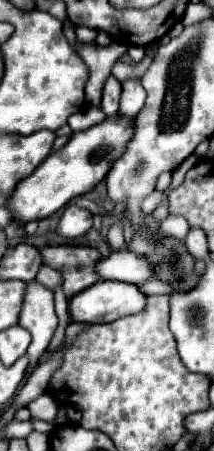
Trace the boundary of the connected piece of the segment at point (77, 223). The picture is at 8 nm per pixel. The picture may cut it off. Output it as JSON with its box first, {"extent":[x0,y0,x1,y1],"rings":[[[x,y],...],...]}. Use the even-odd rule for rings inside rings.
{"extent":[57,205,93,239],"rings":[[[67,205],[57,223],[57,235],[61,235],[63,239],[77,239],[85,235],[91,227],[93,227],[93,215],[87,209]]]}

